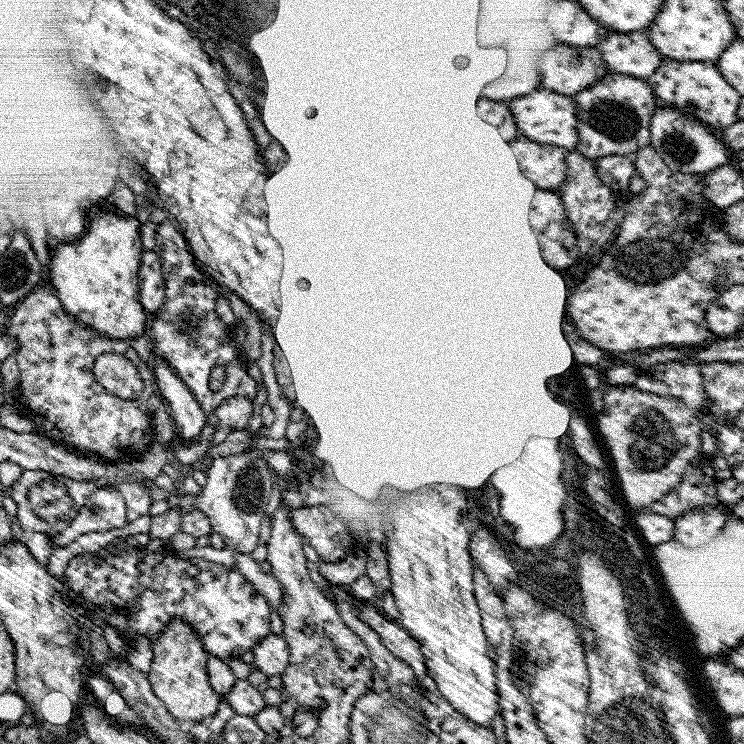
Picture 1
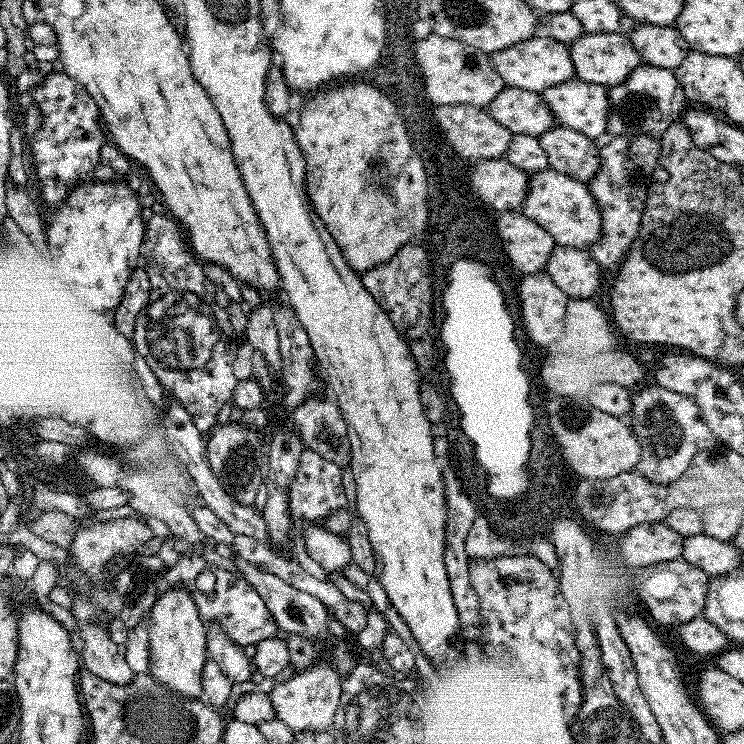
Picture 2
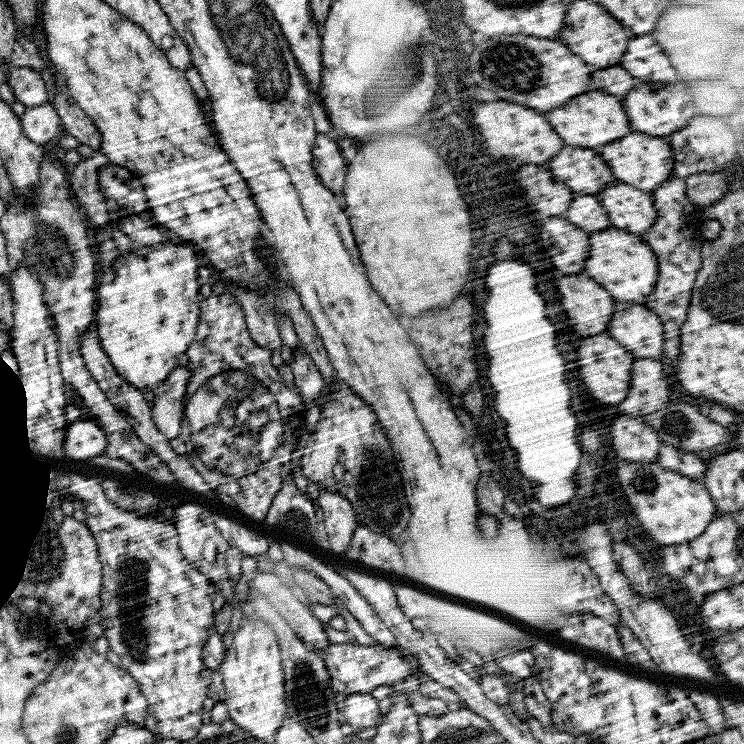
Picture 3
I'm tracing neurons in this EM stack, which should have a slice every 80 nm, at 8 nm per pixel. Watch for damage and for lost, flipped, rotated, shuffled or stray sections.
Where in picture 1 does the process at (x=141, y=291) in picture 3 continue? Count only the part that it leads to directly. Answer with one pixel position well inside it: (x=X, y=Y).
(x=98, y=279)

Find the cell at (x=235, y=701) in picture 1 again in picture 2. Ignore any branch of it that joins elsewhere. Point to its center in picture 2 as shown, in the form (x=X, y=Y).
(x=253, y=708)

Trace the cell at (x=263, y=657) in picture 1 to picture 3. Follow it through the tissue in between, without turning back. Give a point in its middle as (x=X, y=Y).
(x=362, y=712)

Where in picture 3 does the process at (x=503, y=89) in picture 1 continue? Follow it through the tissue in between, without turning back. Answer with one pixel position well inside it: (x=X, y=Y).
(x=590, y=120)

